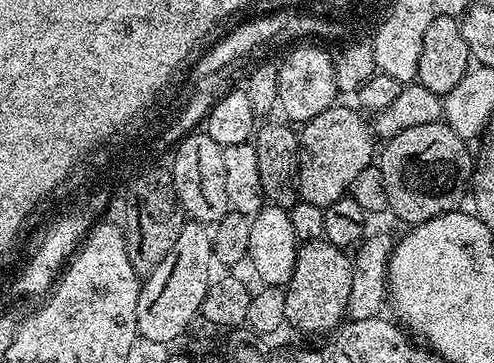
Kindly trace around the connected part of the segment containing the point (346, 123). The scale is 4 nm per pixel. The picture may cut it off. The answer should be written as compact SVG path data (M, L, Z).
M332 105L325 113L317 113L317 117L302 124L298 132L299 197L302 202L321 208L333 205L333 201L344 198L350 192L357 173L372 166L377 151L368 120L366 123L362 119L364 116L354 106L339 106Z

